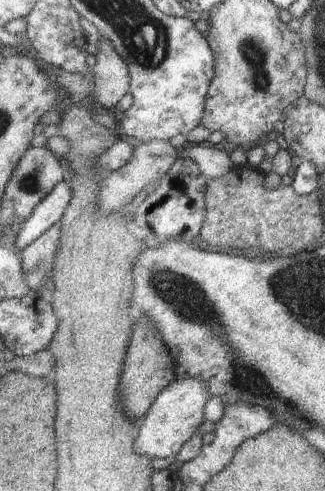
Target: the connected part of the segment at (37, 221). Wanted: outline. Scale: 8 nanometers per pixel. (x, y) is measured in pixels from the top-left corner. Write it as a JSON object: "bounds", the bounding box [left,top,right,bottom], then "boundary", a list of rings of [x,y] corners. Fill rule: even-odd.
{"bounds":[16,180,71,252],"boundary":[[[67,180],[59,183],[55,190],[35,209],[26,220],[22,233],[16,240],[16,247],[23,252],[30,244],[39,240],[50,228],[61,223],[71,202],[71,190]]]}

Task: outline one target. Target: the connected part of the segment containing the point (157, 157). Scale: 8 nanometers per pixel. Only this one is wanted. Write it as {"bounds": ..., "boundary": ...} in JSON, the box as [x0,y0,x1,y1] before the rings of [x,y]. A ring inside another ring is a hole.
{"bounds":[100,139,180,212],"boundary":[[[155,139],[146,143],[138,142],[135,145],[133,158],[123,167],[108,174],[107,182],[104,184],[100,203],[102,209],[107,212],[115,212],[123,205],[131,202],[135,194],[145,190],[150,182],[163,178],[171,167],[179,160],[180,149],[175,148],[169,141]]]}

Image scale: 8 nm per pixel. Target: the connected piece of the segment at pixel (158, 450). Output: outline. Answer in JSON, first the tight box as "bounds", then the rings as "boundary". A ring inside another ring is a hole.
{"bounds":[136,377,212,458],"boundary":[[[197,377],[175,380],[158,396],[151,410],[144,416],[136,440],[136,452],[140,455],[155,458],[177,458],[183,445],[197,432],[206,420],[206,404],[212,397],[209,385]]]}

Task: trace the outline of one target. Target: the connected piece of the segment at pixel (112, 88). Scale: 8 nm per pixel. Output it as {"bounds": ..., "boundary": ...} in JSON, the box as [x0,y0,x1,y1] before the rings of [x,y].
{"bounds":[92,37,131,110],"boundary":[[[105,37],[100,38],[96,63],[92,67],[95,89],[94,102],[103,110],[117,108],[117,104],[130,94],[131,75],[127,61],[114,44]]]}

